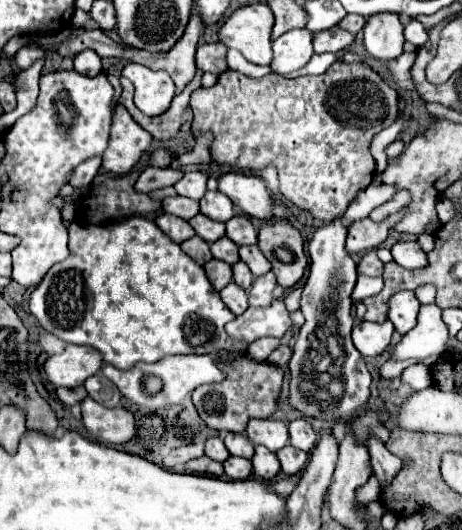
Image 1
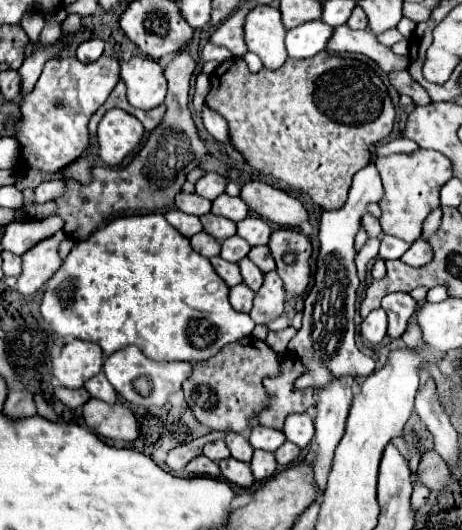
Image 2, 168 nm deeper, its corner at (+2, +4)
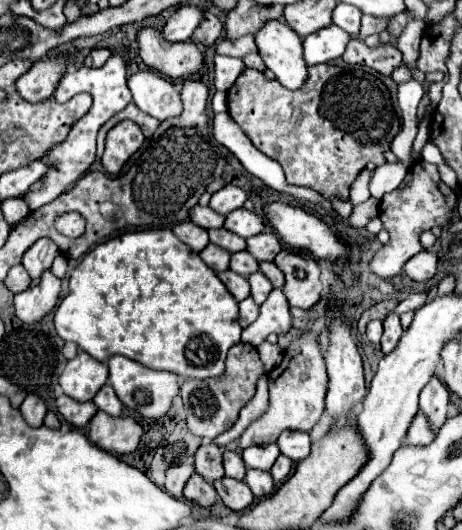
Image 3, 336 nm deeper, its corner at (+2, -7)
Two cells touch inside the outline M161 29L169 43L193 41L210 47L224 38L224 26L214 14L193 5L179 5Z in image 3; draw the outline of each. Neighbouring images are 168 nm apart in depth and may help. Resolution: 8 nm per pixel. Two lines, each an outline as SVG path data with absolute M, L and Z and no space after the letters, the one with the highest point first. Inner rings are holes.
M179 5L170 18L165 18L165 25L161 29L164 40L169 43L191 41L192 34L203 20L204 11L193 5Z
M204 12L203 20L192 34L191 41L210 47L224 38L224 26L214 14Z

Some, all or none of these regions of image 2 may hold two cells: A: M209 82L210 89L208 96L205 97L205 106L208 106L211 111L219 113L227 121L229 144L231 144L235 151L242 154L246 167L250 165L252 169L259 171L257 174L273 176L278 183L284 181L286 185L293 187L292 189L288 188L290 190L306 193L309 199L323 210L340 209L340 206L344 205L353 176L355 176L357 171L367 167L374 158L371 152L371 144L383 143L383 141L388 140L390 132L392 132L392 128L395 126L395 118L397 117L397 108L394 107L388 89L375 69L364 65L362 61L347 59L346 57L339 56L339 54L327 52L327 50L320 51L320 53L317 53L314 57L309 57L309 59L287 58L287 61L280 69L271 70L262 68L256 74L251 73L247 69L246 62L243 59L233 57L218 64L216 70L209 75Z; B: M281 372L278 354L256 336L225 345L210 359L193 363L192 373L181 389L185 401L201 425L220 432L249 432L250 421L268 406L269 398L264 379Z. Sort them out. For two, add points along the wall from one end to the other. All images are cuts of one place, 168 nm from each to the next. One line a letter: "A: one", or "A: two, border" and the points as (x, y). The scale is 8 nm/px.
A: one
B: one

